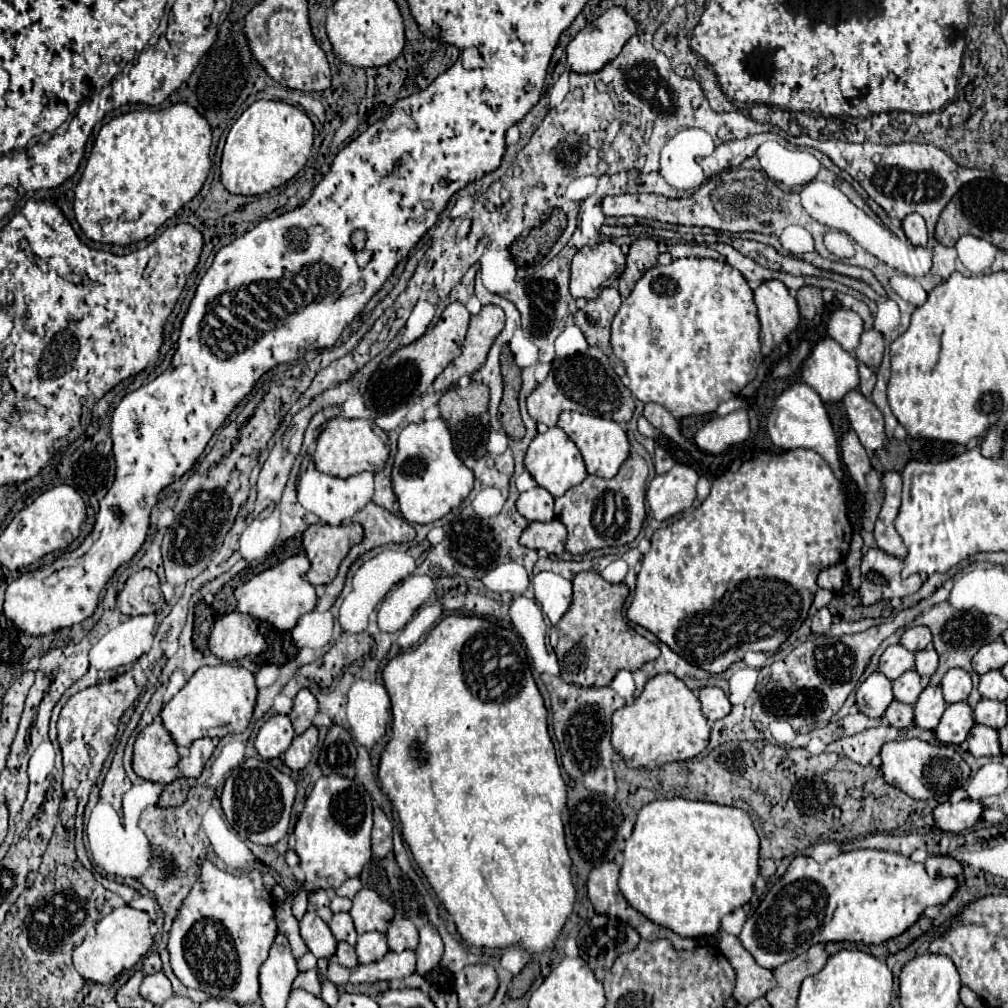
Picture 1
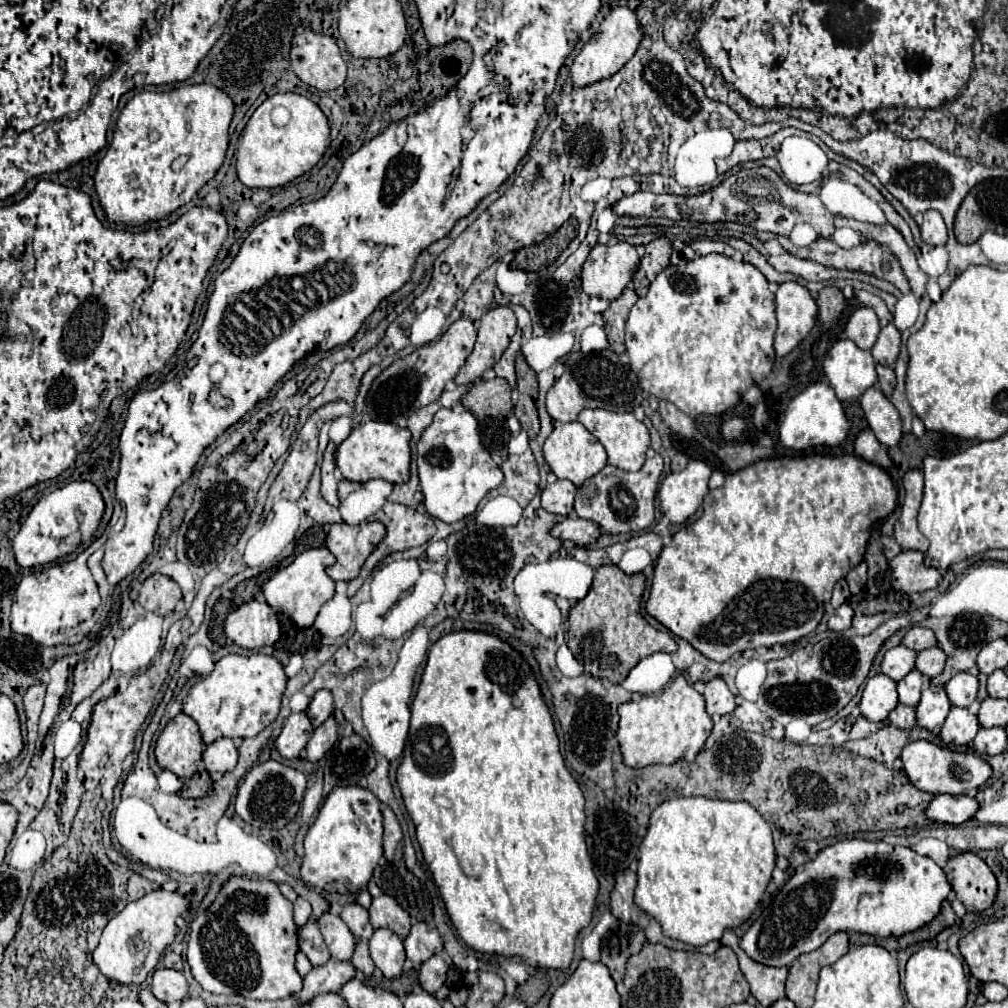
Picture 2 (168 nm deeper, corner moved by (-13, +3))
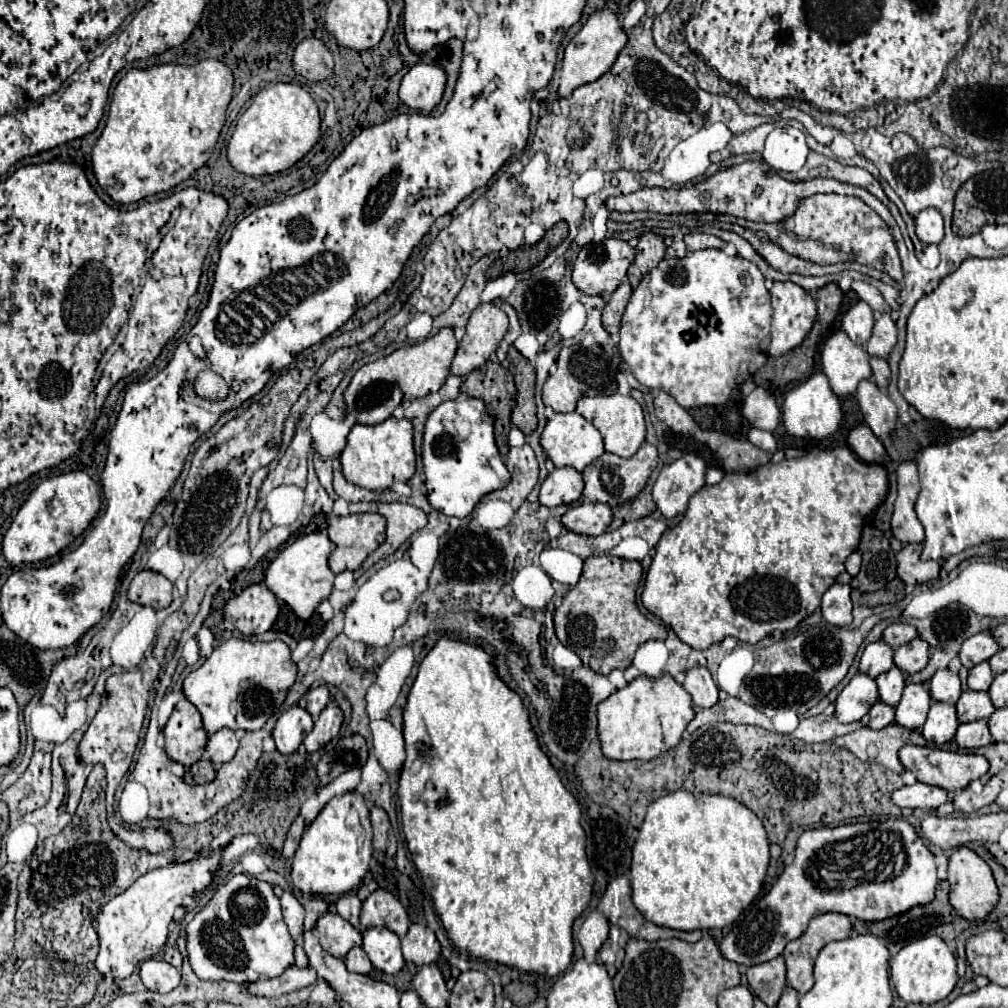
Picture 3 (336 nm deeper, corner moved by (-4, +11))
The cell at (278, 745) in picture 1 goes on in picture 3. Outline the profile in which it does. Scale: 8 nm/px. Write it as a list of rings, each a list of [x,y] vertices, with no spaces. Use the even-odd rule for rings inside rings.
[[[292,706],[290,710],[286,710],[276,726],[274,726],[274,732],[272,732],[272,738],[278,746],[278,752],[280,754],[292,754],[298,750],[298,746],[302,744],[304,736],[312,730],[314,722],[312,722],[312,716],[300,708],[300,706]]]

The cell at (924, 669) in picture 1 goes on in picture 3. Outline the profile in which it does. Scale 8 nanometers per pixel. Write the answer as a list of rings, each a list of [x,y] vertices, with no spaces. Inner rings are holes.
[[[914,638],[912,642],[900,646],[894,652],[894,664],[906,674],[924,670],[928,660],[930,660],[930,648],[922,638]]]

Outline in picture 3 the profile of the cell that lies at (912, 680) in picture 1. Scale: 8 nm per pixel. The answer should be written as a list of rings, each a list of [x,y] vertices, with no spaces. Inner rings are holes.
[[[892,666],[888,672],[884,672],[876,678],[876,684],[878,684],[878,698],[890,706],[896,706],[904,692],[906,680],[904,680],[902,670]]]

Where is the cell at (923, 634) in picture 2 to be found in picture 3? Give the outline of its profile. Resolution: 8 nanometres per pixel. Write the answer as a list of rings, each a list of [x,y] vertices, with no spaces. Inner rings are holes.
[[[894,622],[894,624],[890,624],[890,626],[884,630],[882,640],[896,650],[896,648],[900,648],[902,644],[908,644],[910,640],[914,640],[916,636],[918,636],[918,630],[916,630],[912,624]]]

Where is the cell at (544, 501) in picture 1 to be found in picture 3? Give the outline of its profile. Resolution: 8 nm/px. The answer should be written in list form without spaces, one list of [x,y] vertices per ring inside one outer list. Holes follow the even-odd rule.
[[[554,468],[546,476],[540,488],[540,504],[554,508],[560,504],[572,504],[580,500],[580,492],[584,490],[582,474],[574,468]]]

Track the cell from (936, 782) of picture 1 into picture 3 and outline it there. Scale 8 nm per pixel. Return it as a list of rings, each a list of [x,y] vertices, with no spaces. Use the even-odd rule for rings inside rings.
[[[912,744],[900,748],[900,762],[904,764],[906,770],[910,770],[918,778],[918,782],[938,786],[938,788],[944,788],[948,792],[962,790],[972,780],[976,780],[976,778],[980,778],[988,772],[988,760],[984,756],[958,754],[958,752],[950,752],[950,750],[928,748],[928,746],[912,746]]]

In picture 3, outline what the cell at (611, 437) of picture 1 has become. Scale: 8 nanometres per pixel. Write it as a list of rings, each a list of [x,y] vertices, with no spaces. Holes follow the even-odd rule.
[[[620,392],[612,396],[594,396],[594,398],[584,396],[578,400],[576,412],[582,414],[588,422],[592,422],[600,430],[606,450],[612,454],[618,454],[620,458],[634,456],[646,438],[644,412],[642,412],[642,406],[632,396],[624,396]]]

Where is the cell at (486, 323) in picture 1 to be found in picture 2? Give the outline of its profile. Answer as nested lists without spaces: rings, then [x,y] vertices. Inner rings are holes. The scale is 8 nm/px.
[[[509,306],[491,308],[479,324],[477,342],[465,366],[455,376],[455,384],[471,384],[501,358],[517,330],[515,312]]]

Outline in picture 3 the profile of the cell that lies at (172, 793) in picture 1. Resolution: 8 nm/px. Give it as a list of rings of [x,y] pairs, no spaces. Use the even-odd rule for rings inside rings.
[[[200,760],[200,762],[196,762],[192,768],[190,768],[190,772],[184,776],[184,780],[188,782],[188,784],[204,784],[204,782],[210,782],[212,778],[216,776],[216,770],[214,770],[214,766],[208,762],[208,760]]]

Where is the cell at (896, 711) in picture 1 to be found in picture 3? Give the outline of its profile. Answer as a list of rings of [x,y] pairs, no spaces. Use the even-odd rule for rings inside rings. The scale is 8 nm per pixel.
[[[876,702],[876,704],[870,708],[868,716],[870,716],[868,726],[870,726],[872,730],[880,730],[880,728],[884,728],[884,726],[888,726],[888,724],[894,722],[894,708],[888,706],[888,704],[884,704],[884,702]]]

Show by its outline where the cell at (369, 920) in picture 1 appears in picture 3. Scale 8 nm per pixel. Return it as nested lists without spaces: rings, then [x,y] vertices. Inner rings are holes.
[[[378,888],[364,900],[364,908],[360,914],[360,930],[364,932],[364,928],[372,928],[372,926],[388,928],[400,938],[404,938],[408,932],[410,926],[408,914],[400,904],[400,900],[388,890]]]

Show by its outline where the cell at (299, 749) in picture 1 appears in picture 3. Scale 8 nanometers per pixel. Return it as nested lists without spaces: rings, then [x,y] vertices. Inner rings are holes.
[[[330,702],[330,704],[322,710],[322,714],[318,716],[318,720],[314,722],[312,732],[304,738],[306,750],[308,750],[308,752],[320,750],[326,742],[330,742],[330,740],[340,732],[342,722],[344,722],[342,710],[336,706],[336,702]]]

